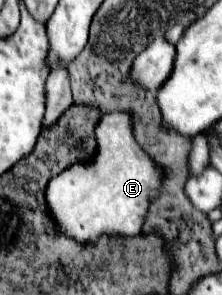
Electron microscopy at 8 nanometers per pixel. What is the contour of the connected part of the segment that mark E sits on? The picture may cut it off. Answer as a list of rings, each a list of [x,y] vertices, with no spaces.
[[[132,111],[102,115],[96,125],[98,153],[94,161],[62,171],[48,183],[46,199],[56,225],[80,243],[94,243],[98,235],[112,233],[134,237],[142,233],[152,201],[162,193],[164,171],[136,143],[132,133]]]

